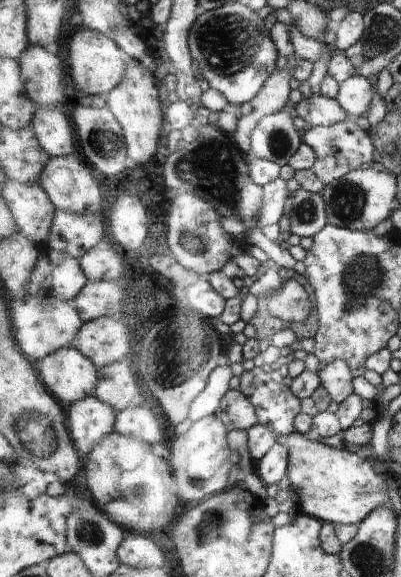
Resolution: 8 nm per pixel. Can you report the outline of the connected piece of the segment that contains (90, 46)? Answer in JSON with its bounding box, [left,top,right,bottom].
[72,29,128,95]

